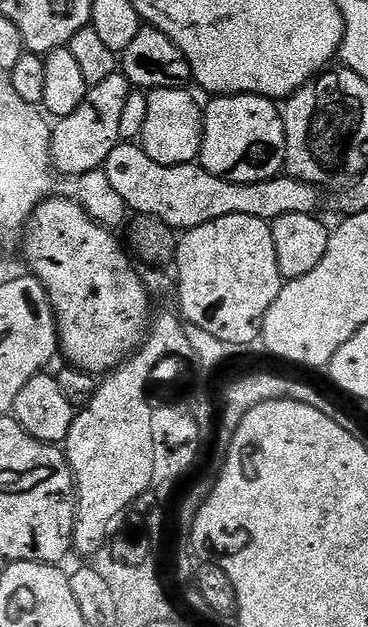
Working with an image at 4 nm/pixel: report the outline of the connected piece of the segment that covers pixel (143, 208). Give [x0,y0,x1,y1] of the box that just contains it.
[103,142,323,230]

